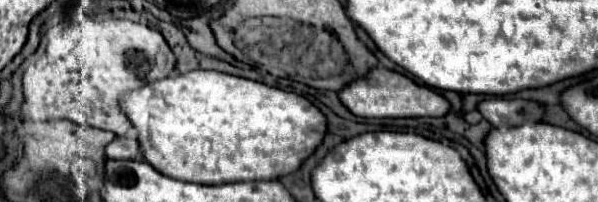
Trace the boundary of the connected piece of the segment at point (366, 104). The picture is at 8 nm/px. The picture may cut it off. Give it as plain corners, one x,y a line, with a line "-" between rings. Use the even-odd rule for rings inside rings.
375,68
367,78
357,80
339,92
341,102
355,114
363,118
421,118
421,116
445,116
451,108
445,96
431,90
429,86
419,86
411,78
387,68

